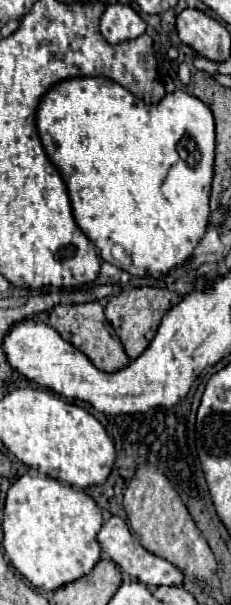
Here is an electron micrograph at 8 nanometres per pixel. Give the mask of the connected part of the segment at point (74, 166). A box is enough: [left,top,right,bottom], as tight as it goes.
[36,77,214,277]

